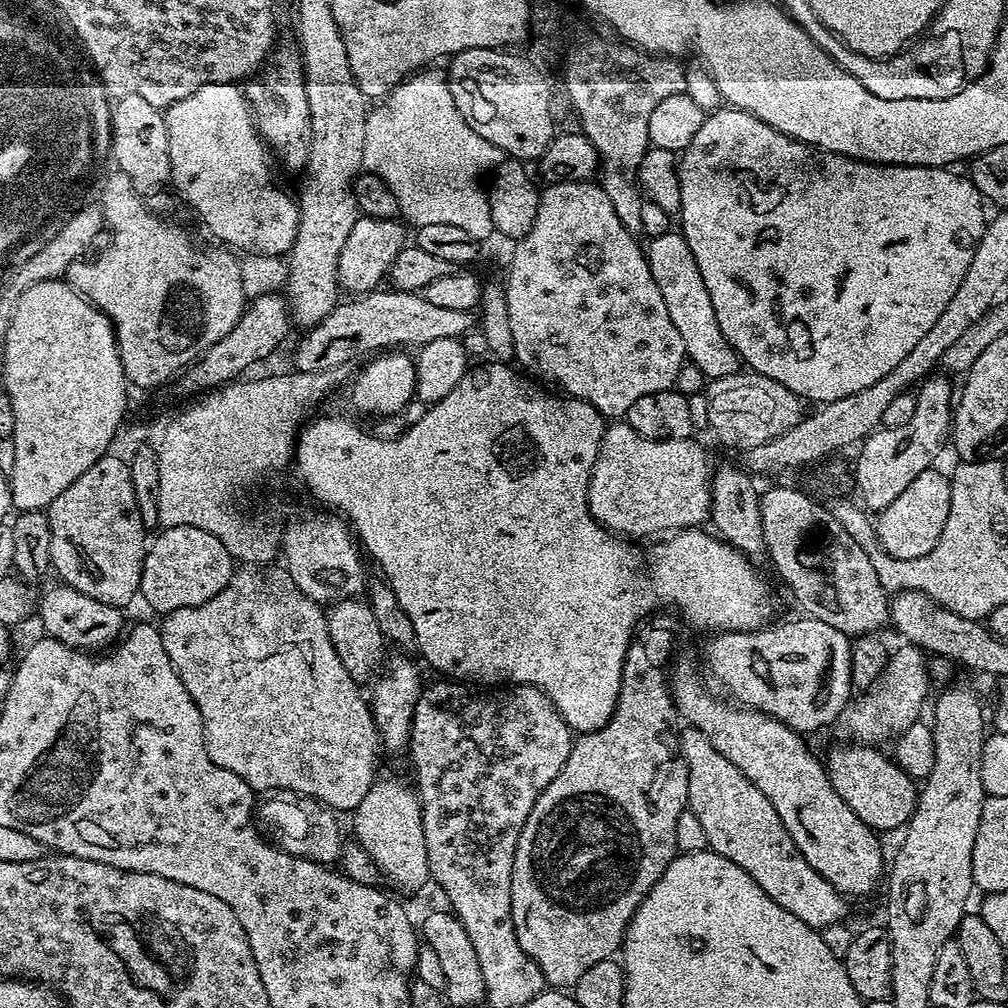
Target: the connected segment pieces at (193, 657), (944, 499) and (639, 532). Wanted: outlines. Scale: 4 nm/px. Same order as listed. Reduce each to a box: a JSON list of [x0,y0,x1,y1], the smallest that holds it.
[[159,564,382,814],[874,467,952,558],[588,422,714,542]]

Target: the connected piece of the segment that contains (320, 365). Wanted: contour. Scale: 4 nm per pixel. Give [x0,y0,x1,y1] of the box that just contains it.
[294,290,474,373]

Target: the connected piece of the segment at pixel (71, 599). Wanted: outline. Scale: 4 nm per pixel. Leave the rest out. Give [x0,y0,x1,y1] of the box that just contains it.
[38,582,126,654]

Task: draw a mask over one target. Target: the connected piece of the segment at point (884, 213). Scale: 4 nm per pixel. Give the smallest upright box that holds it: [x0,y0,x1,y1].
[678,106,986,402]

